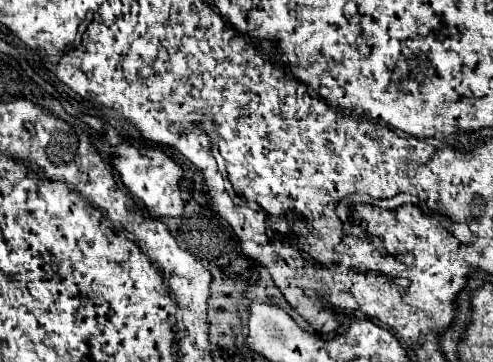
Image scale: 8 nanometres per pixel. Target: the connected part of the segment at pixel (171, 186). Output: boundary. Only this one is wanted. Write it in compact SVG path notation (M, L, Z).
M118 144L114 148L113 166L121 174L121 180L127 186L127 190L133 192L145 204L151 216L161 218L183 214L183 200L179 196L179 178L183 176L183 170L179 168L179 164L175 164L158 148L136 148L129 144Z

